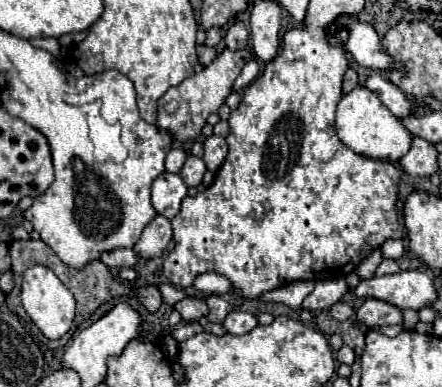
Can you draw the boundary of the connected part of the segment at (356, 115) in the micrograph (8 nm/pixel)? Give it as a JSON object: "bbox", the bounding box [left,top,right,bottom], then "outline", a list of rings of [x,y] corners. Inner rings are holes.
{"bbox":[337,85,413,163],"outline":[[[359,85],[351,93],[343,95],[343,99],[337,105],[337,135],[339,139],[353,149],[359,155],[383,159],[389,163],[395,163],[409,151],[409,143],[413,141],[413,135],[405,129],[405,125],[381,103],[381,99],[369,91],[367,87]]]}

